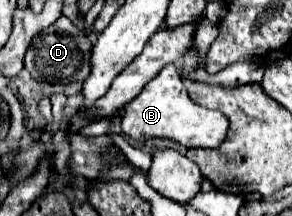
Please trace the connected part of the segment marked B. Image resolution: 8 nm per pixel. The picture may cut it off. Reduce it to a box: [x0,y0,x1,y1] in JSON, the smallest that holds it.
[122,63,228,149]

